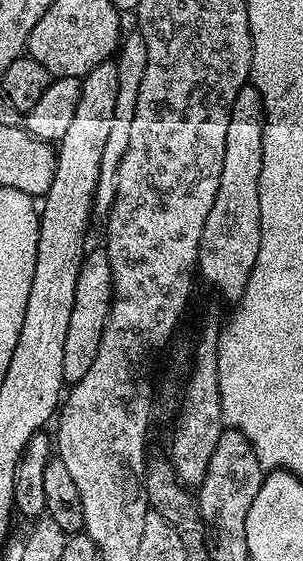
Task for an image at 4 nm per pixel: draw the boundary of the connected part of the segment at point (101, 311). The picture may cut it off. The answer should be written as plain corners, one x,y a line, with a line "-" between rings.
99,247
86,254
77,275
77,295
73,295
73,311
69,314
69,331
65,335
65,355
61,371
63,380
74,383
89,371
93,359
97,359
97,347
101,347
101,335
105,331
107,316
111,310
111,268
106,248

